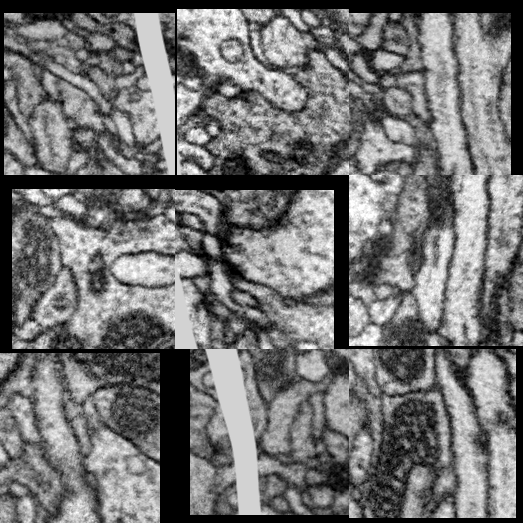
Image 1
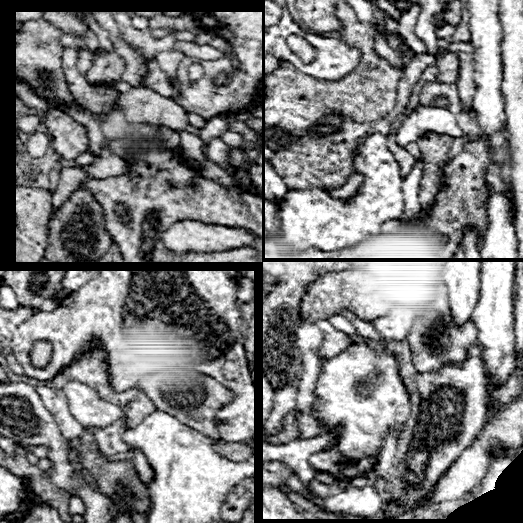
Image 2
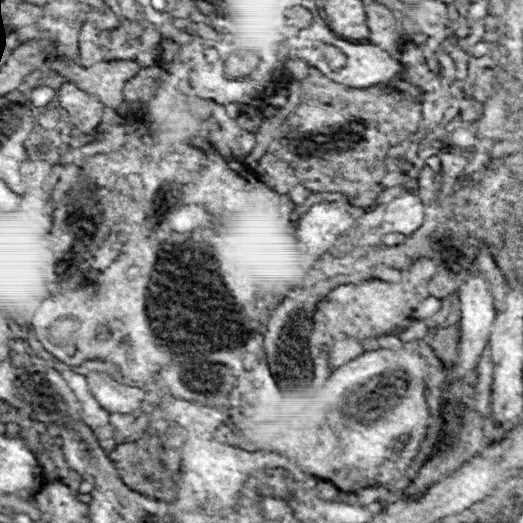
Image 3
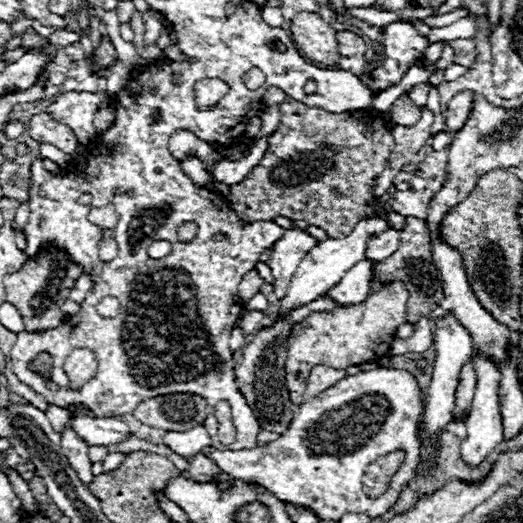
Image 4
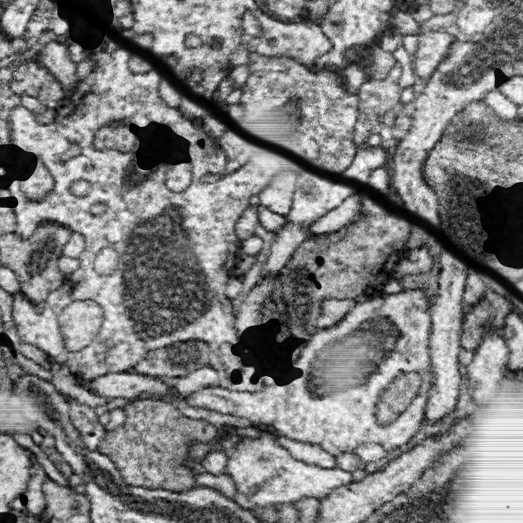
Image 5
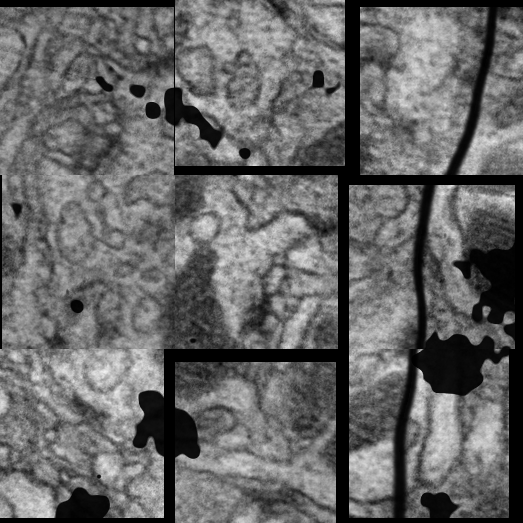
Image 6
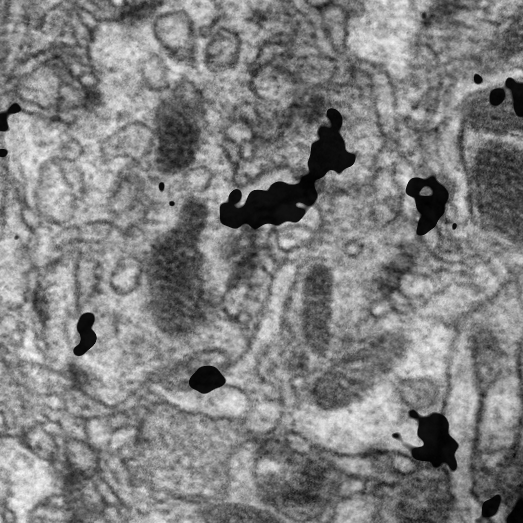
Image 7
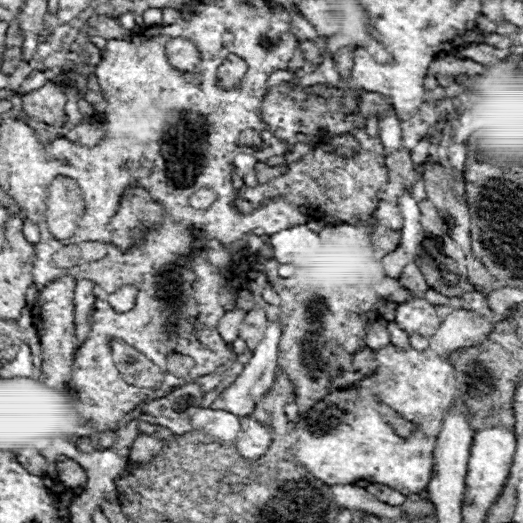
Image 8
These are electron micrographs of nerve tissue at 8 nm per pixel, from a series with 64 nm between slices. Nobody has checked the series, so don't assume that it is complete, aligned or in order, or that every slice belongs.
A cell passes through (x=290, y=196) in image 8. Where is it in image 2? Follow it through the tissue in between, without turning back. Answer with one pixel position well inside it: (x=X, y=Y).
(x=308, y=129)

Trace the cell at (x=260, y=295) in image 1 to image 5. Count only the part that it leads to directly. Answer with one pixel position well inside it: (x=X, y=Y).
(x=362, y=258)

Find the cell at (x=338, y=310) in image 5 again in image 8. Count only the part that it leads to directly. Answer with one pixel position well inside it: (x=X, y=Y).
(x=364, y=362)

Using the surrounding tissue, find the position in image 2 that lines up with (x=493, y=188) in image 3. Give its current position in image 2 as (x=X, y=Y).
(x=473, y=171)

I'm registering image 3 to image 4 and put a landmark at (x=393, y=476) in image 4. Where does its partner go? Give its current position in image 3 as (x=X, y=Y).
(x=415, y=451)

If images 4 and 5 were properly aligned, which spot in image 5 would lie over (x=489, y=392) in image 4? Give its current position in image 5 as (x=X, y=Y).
(x=492, y=311)

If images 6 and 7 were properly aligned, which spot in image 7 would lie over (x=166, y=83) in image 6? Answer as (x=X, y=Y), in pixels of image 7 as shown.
(x=141, y=33)

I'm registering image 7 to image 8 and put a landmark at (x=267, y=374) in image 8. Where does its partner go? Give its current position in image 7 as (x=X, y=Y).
(x=273, y=348)

